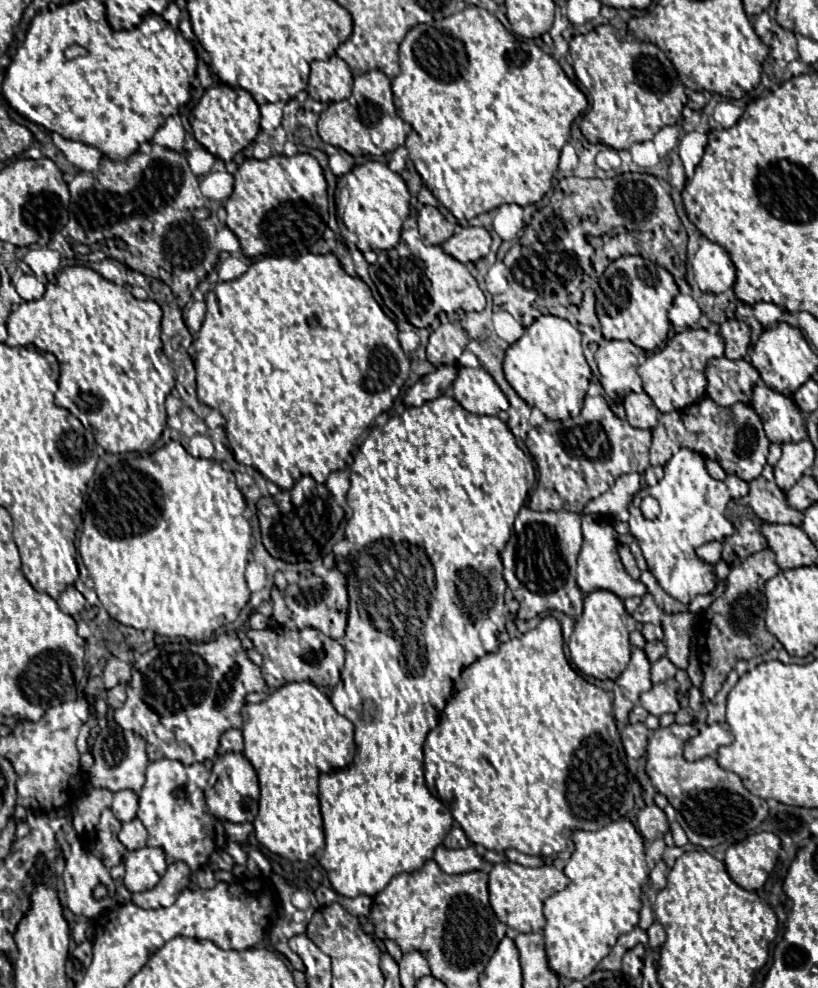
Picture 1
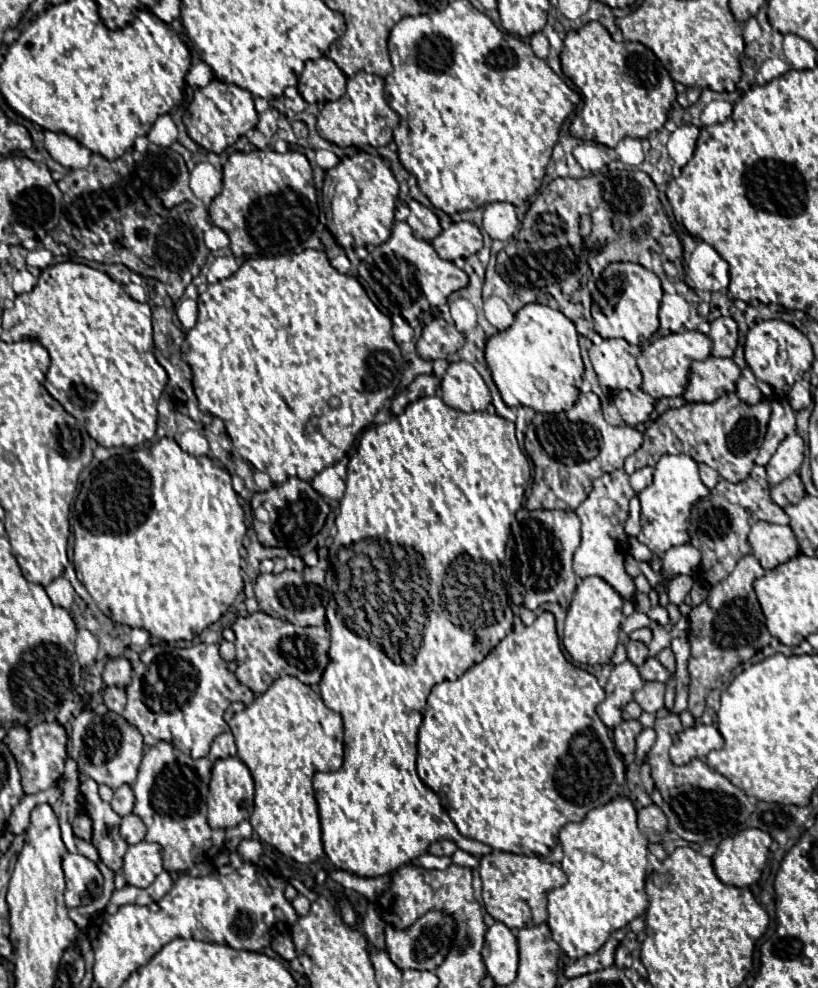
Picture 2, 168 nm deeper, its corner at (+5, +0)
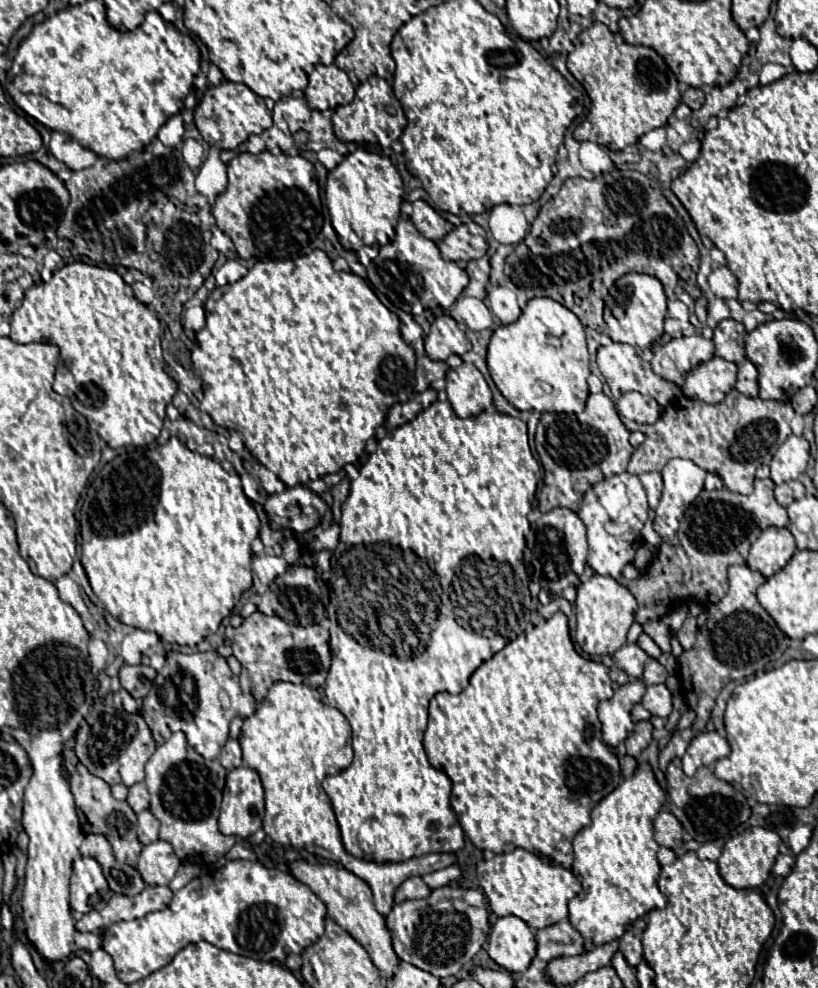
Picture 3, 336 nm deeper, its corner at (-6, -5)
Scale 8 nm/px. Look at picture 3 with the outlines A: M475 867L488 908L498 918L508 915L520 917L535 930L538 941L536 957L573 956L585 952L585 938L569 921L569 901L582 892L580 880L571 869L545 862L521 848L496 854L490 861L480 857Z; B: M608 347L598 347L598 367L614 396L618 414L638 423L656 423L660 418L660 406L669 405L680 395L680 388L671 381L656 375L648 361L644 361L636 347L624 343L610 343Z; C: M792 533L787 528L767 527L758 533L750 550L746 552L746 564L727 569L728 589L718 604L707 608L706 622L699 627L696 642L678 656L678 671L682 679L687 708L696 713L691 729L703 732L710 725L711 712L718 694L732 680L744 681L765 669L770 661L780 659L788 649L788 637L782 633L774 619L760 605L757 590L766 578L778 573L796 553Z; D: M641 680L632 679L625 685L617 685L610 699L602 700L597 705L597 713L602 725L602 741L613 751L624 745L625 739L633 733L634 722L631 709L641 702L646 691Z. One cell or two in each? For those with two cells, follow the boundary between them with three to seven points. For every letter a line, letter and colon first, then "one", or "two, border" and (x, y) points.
A: two, border (568, 918), (563, 918), (535, 930)
B: two, border (614, 401), (624, 392), (636, 390), (651, 396), (660, 405)
C: two, border (746, 564), (753, 570), (757, 570), (765, 578)
D: one

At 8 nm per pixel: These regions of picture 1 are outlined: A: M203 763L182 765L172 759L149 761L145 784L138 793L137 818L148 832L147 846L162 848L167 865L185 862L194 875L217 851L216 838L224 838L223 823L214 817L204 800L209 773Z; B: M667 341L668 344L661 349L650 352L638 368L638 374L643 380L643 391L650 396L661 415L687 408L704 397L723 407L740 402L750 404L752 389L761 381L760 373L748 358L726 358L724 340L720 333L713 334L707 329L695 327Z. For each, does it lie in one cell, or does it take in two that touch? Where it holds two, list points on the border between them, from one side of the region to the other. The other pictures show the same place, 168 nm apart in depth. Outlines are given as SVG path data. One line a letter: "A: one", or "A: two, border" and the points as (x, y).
A: one
B: two, border (724, 357), (713, 357), (705, 365), (705, 396)

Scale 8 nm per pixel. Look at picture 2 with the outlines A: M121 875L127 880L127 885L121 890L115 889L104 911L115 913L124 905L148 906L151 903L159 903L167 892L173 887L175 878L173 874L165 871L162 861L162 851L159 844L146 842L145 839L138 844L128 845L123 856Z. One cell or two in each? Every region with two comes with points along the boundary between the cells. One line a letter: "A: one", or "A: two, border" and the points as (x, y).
A: two, border (163, 868), (146, 887), (127, 884)

